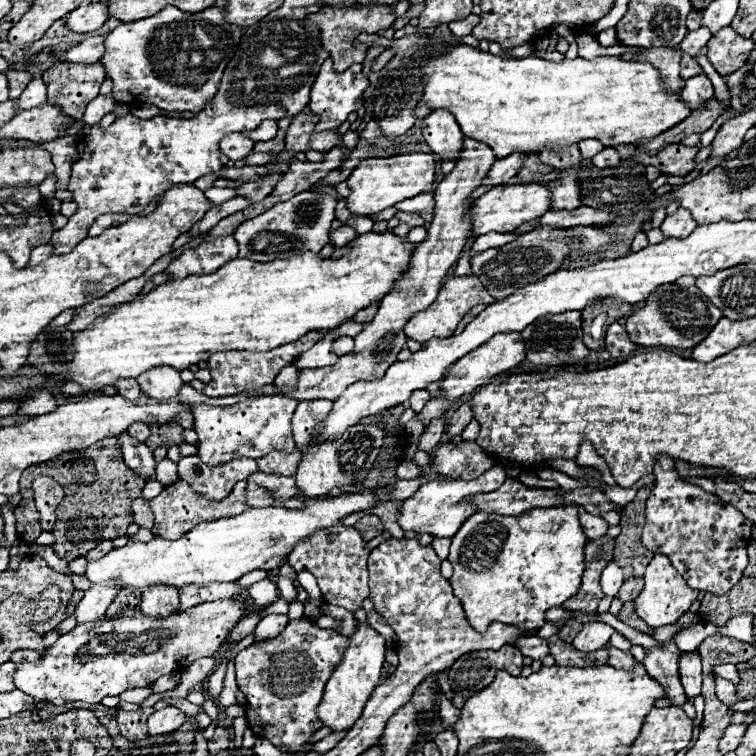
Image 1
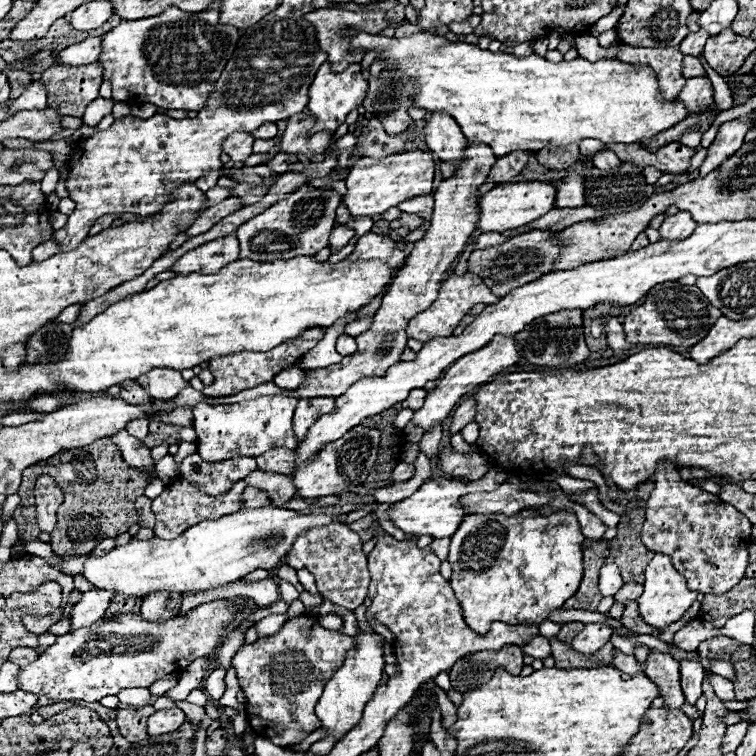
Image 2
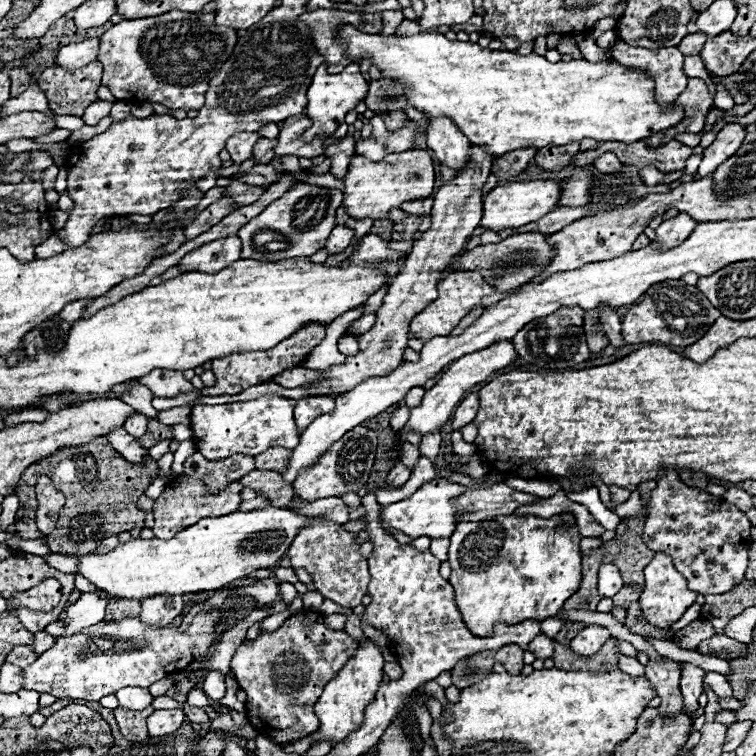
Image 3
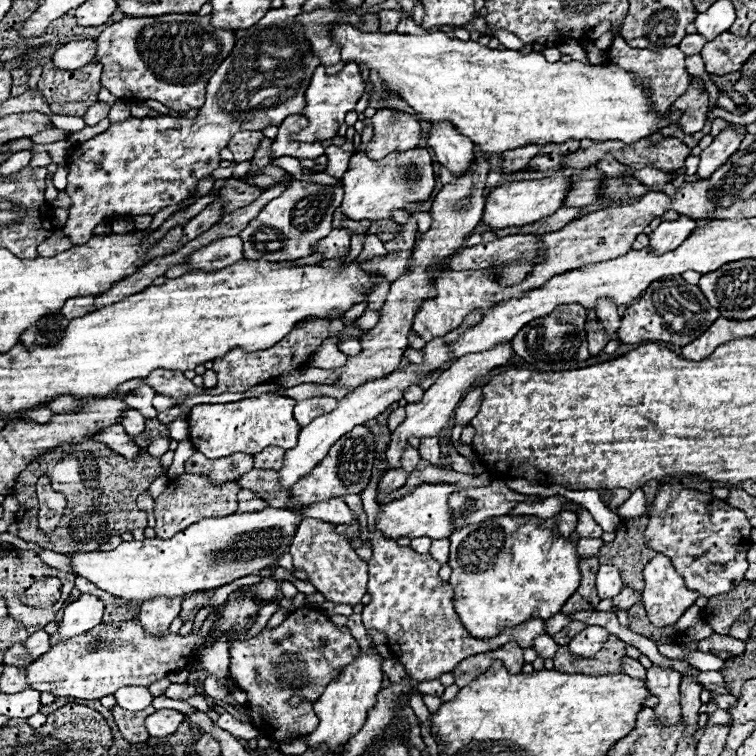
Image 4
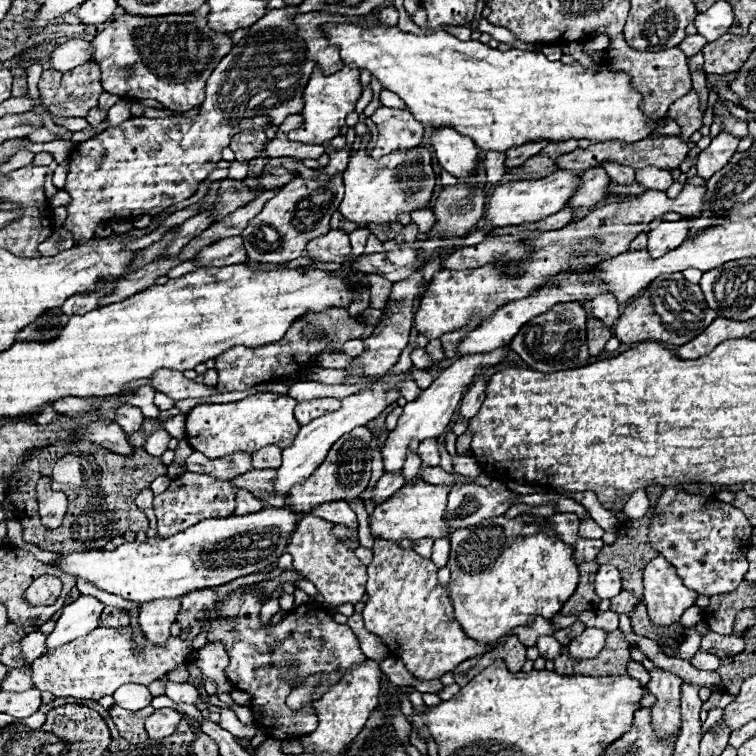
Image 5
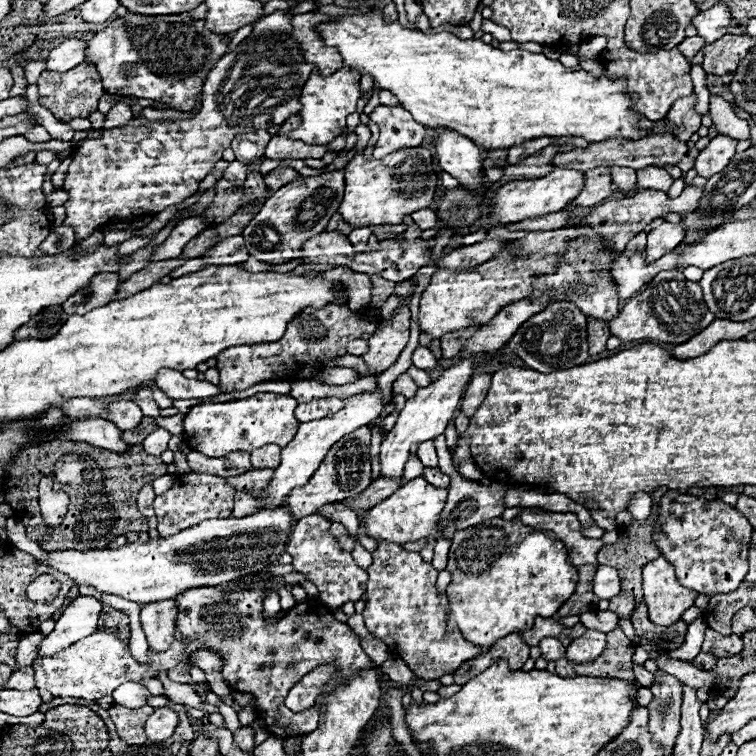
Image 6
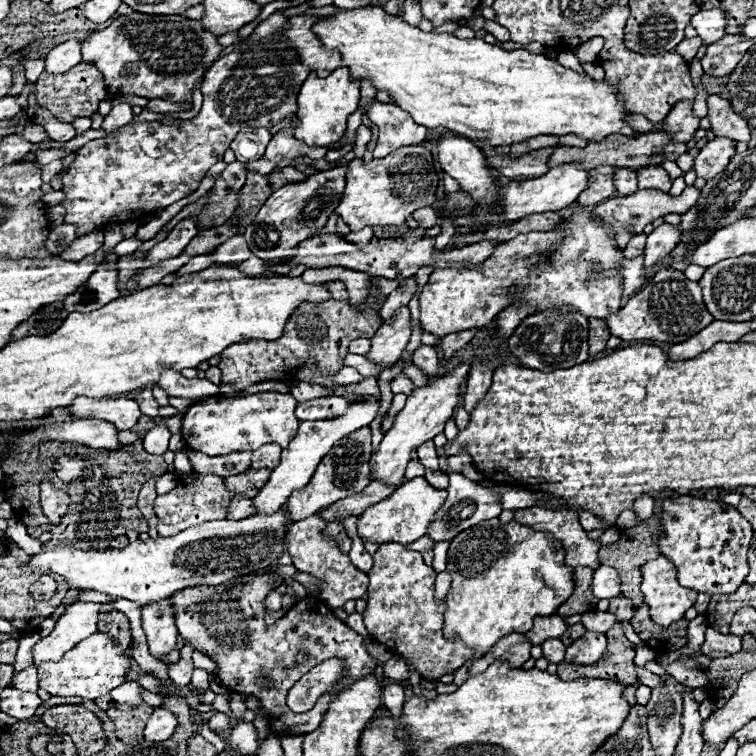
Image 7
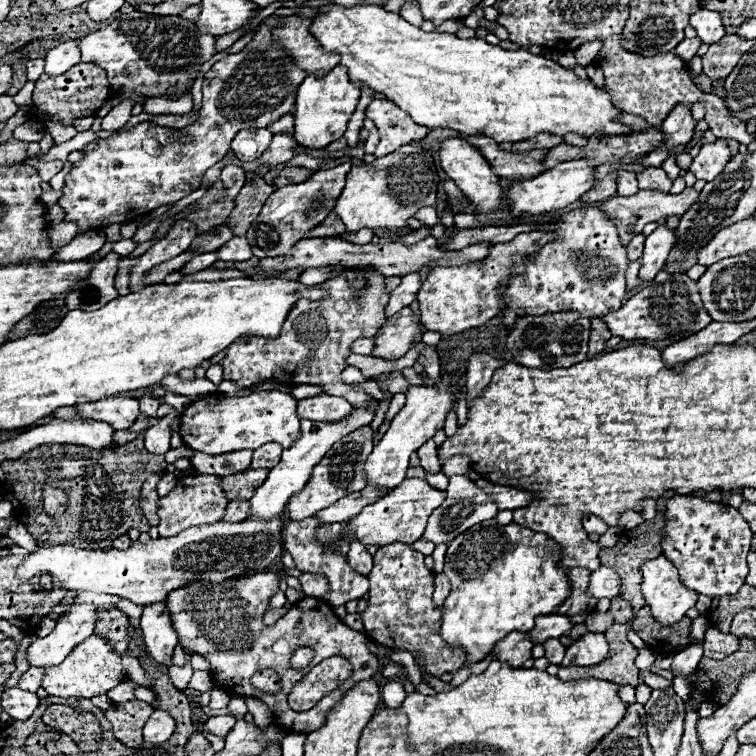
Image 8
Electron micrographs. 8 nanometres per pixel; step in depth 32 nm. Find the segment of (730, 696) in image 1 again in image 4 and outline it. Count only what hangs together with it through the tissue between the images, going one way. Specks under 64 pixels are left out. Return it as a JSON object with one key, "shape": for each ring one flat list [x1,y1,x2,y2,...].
{"shape":[[700,672,698,682,700,682,704,688,708,688,708,690,712,690,712,692,718,692,718,694,728,694,728,692,730,692,720,672]]}

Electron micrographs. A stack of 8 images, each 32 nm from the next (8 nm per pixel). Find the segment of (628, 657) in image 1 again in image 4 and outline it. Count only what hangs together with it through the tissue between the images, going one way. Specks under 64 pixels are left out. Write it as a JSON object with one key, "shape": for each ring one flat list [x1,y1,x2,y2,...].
{"shape":[[624,658,622,660,622,670,628,674,628,676,632,676,632,678,646,678,646,670,644,670,644,666,638,662,638,660,634,660,634,658]]}

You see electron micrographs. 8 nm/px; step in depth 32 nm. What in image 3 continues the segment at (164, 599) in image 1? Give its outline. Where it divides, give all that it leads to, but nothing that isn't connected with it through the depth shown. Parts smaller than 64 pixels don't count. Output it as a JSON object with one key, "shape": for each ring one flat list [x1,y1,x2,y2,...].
{"shape":[[150,596,150,600,142,600,140,620,154,626,166,626,182,614,182,606,182,596]]}

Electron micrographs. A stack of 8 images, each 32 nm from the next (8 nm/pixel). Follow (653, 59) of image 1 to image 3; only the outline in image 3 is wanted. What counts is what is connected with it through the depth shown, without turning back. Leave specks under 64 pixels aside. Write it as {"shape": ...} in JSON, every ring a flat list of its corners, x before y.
{"shape":[[616,40,612,60,628,68,646,70,656,82,656,98,662,106,672,104,686,88,688,78,682,72,684,54,676,46,648,50,648,48,632,48,626,42]]}

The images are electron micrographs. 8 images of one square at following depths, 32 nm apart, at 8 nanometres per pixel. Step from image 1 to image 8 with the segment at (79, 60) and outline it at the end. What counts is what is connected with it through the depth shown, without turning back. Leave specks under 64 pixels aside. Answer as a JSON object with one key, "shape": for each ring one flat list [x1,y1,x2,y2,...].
{"shape":[[68,40,68,42,52,48,46,54,46,68,44,68,44,72,50,74,50,76,58,76,58,74,70,70,78,62,80,62,78,44,76,44,76,40]]}

